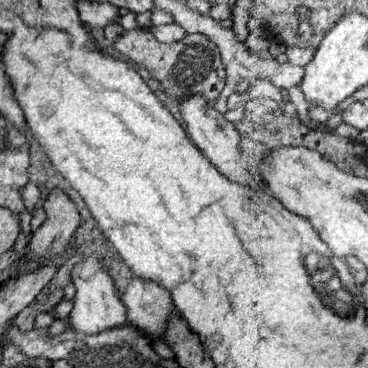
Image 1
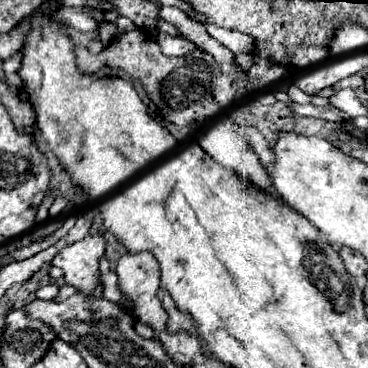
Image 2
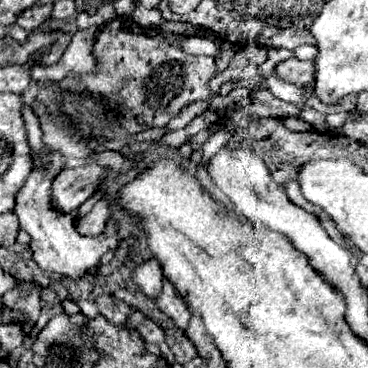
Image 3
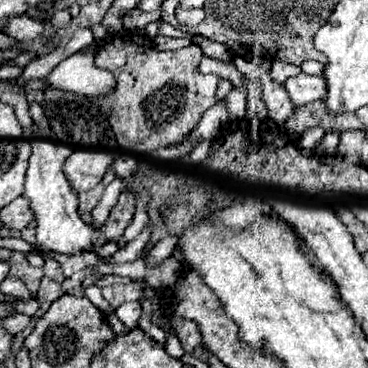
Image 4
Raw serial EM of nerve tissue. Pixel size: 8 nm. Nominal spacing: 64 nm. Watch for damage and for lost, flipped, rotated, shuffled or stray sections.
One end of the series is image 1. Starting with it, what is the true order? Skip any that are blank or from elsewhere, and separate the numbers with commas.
1, 2, 3, 4

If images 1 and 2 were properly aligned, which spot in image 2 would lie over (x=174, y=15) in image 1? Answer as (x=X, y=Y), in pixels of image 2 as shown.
(x=175, y=20)

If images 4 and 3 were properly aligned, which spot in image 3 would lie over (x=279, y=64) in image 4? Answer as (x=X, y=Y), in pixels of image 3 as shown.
(x=274, y=50)

